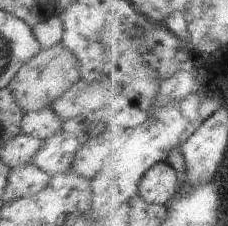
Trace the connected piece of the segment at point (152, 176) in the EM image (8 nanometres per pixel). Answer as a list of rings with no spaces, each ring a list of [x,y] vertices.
[[[168,160],[156,164],[151,170],[148,170],[147,176],[140,184],[139,194],[143,194],[145,200],[157,202],[164,205],[171,202],[183,185],[178,170]]]

